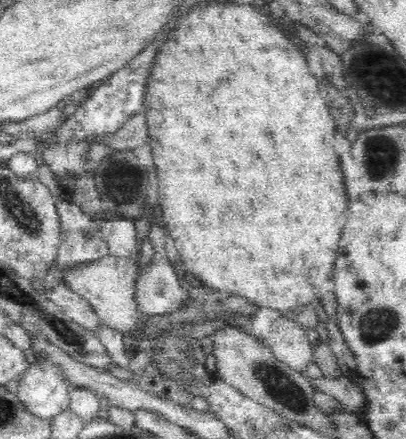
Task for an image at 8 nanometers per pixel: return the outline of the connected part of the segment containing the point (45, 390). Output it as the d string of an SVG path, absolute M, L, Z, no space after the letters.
M37 353L37 362L29 364L29 371L20 381L16 396L22 403L24 410L37 419L52 420L57 414L70 409L70 392L67 381L58 367L47 363Z

